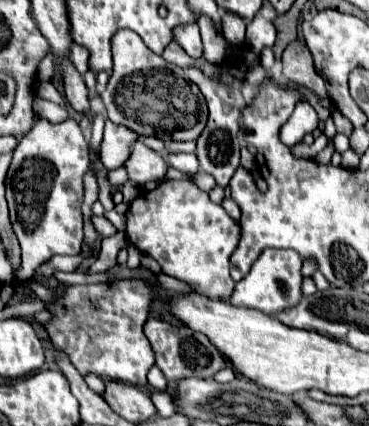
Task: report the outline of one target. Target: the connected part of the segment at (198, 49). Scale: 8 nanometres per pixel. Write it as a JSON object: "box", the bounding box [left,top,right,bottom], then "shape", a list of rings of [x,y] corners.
{"box":[176,25,204,59],"shape":[[[190,25],[190,27],[178,27],[176,31],[176,41],[182,45],[182,49],[198,59],[202,57],[204,49],[202,49],[202,41],[200,41],[200,31],[198,31],[198,25]]]}

